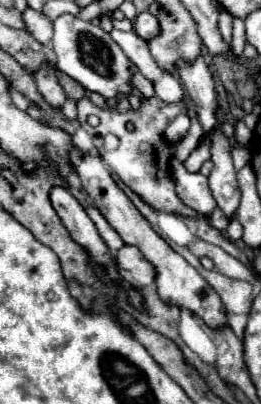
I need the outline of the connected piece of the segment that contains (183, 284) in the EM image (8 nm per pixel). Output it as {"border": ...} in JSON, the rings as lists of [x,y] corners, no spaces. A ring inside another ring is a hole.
{"border":[[[73,149],[71,165],[73,165],[75,173],[79,175],[87,193],[93,197],[101,215],[109,221],[109,225],[119,233],[119,237],[127,245],[135,245],[137,249],[141,249],[143,257],[153,265],[153,269],[157,269],[155,285],[157,285],[157,295],[161,297],[161,301],[165,305],[175,305],[175,307],[185,305],[185,309],[189,309],[197,317],[201,317],[205,321],[205,325],[211,329],[217,329],[217,325],[227,325],[227,313],[225,313],[225,307],[221,305],[221,297],[217,297],[217,291],[149,227],[149,223],[139,215],[135,205],[129,201],[129,197],[117,187],[117,183],[111,177],[111,171],[103,163],[103,159],[91,157],[85,153],[81,155],[79,149]]]}

